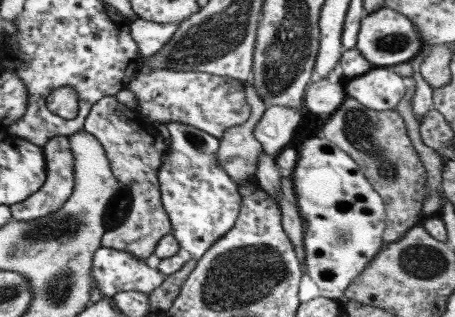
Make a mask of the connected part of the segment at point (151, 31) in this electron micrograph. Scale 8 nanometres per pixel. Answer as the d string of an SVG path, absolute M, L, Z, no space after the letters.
M140 18L129 24L129 35L136 43L143 62L162 49L163 44L170 40L178 24L180 22L164 22L161 24Z

